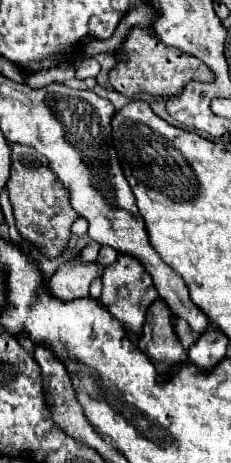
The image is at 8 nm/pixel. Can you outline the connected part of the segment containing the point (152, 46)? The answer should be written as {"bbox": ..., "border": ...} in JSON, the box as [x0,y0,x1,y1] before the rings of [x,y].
{"bbox":[109,27,215,99],"border":[[[135,27],[129,37],[123,41],[123,49],[127,53],[127,63],[117,63],[115,69],[109,73],[109,81],[125,97],[133,97],[137,93],[149,93],[153,97],[171,99],[177,97],[187,83],[201,81],[211,83],[215,79],[213,71],[193,55],[187,55],[175,47],[163,45],[153,33]]]}

